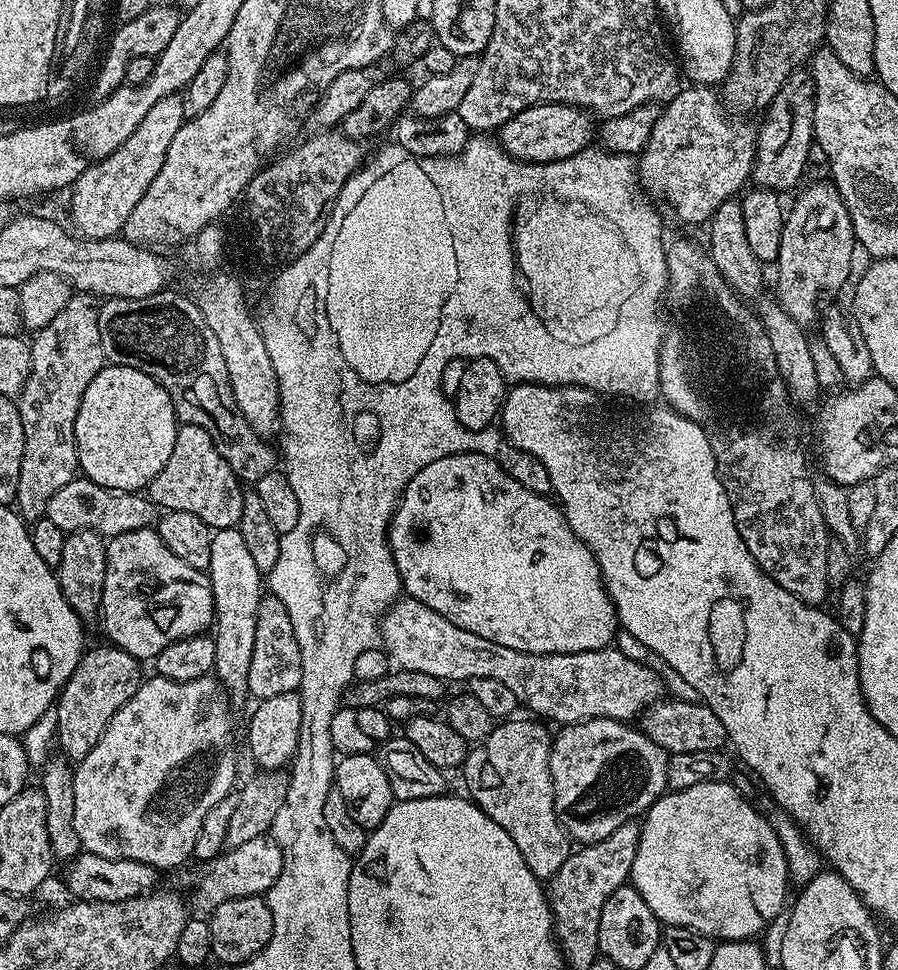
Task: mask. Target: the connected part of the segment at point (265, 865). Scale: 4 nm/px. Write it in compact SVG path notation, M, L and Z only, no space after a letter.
M265 834L245 842L237 848L228 848L215 860L207 861L204 873L200 876L200 889L196 892L196 904L205 910L217 908L222 902L247 896L264 896L278 882L282 874L284 855L271 835Z

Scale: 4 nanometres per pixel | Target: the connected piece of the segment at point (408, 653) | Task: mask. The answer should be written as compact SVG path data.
M410 595L391 604L384 613L380 640L396 668L422 670L422 674L434 674L434 678L445 682L494 678L509 688L517 705L524 707L525 704L532 711L529 713L545 721L557 720L560 726L581 724L583 720L632 722L662 696L659 674L642 661L619 652L616 646L549 656L510 650L510 646L498 646L490 638L478 638L478 634L454 626L454 622L442 618L442 614Z

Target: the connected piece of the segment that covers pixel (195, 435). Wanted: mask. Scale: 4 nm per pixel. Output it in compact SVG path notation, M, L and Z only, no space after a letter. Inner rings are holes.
M180 424L176 429L174 450L170 450L170 458L166 458L166 466L158 470L158 474L146 489L146 496L160 510L170 512L189 512L202 518L213 530L219 528L235 529L242 518L242 502L245 489L241 481L226 466L226 458L218 454L218 446L214 446L214 438L202 430L202 426Z

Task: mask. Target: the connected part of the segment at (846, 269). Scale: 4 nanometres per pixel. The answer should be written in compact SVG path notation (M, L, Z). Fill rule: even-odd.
M816 180L813 184L805 183L795 193L796 201L792 208L790 204L790 211L784 217L782 242L778 245L778 258L774 261L774 298L780 308L786 310L786 314L790 314L790 318L801 326L817 323L822 312L820 295L831 288L840 288L847 282L848 275L852 272L852 255L858 252L846 202L842 194L838 194L836 185L824 180Z

